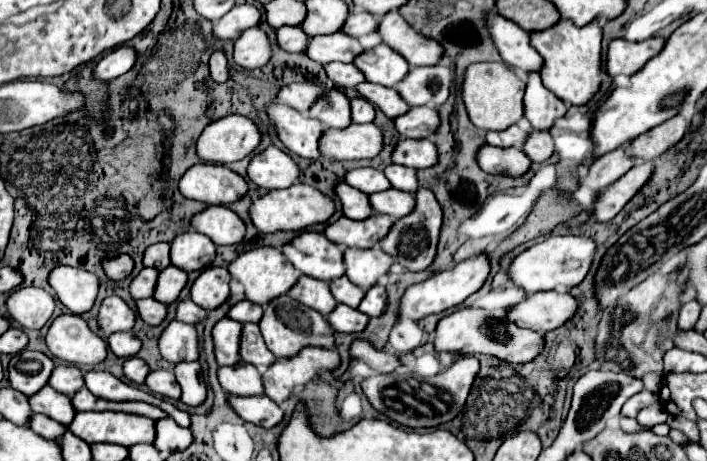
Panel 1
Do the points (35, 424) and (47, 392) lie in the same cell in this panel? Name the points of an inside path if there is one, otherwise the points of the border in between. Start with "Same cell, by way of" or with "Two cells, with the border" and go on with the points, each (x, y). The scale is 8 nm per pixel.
Two cells, with the border (33, 413), (46, 415), (46, 417), (50, 417), (50, 419), (54, 419), (54, 421), (57, 421), (58, 423), (61, 423), (62, 425), (68, 427)

